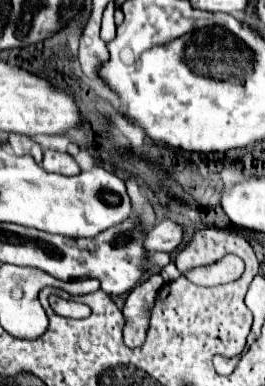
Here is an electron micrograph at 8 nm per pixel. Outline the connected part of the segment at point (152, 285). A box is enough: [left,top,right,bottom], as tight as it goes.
[122,274,164,346]

